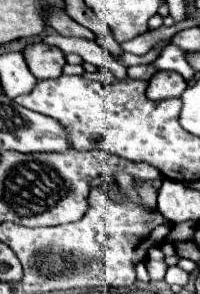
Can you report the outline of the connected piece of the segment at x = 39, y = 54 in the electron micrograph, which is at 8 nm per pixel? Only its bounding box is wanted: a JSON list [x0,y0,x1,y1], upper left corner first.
[24,42,66,80]

